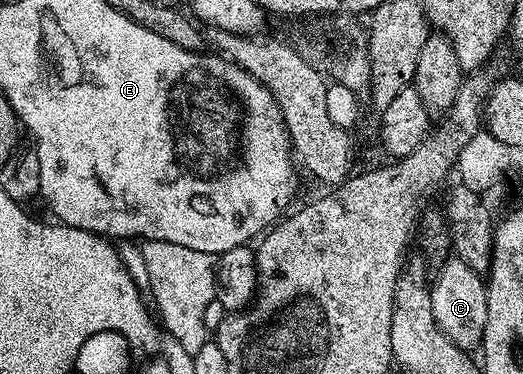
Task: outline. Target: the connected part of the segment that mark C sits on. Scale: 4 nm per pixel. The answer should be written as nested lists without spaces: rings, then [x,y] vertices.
[[[456,257],[450,259],[440,269],[439,276],[430,284],[433,317],[441,333],[450,343],[460,347],[462,351],[470,352],[471,347],[478,348],[483,342],[485,325],[489,317],[487,284],[482,274],[474,272],[461,259]]]

